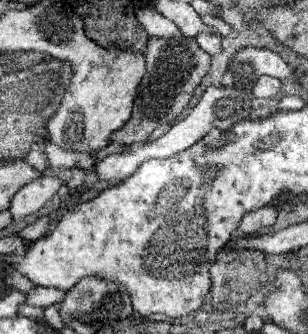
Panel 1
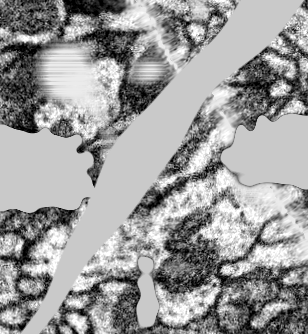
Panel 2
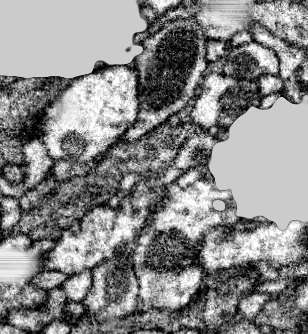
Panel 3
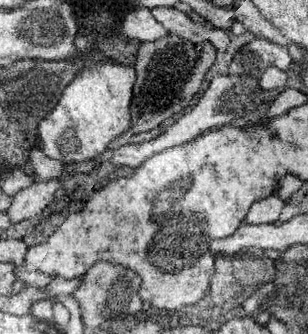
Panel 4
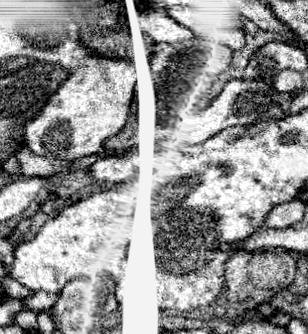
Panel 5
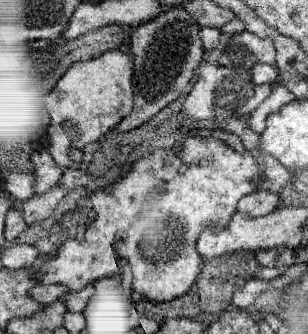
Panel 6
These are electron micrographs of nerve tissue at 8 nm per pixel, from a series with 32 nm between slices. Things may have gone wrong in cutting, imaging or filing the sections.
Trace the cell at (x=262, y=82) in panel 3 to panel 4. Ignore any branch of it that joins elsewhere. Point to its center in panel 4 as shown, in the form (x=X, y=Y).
(x=272, y=79)

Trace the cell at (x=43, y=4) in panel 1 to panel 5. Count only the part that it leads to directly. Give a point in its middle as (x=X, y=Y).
(x=95, y=106)

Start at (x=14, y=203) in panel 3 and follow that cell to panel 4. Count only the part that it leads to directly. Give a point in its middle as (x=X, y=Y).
(x=0, y=226)

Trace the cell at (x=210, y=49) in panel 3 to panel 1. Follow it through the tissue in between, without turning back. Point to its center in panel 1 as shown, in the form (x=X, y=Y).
(x=212, y=43)

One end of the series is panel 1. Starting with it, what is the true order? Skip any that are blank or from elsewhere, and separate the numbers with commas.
1, 5, 4, 2, 6, 3

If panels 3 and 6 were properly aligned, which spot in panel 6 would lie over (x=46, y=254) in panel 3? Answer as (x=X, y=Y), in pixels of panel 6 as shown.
(x=51, y=265)

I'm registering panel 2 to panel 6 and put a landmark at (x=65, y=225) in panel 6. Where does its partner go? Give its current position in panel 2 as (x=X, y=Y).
(x=50, y=212)

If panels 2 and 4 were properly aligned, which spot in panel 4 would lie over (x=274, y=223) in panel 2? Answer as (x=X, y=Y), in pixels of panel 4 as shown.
(x=261, y=203)

